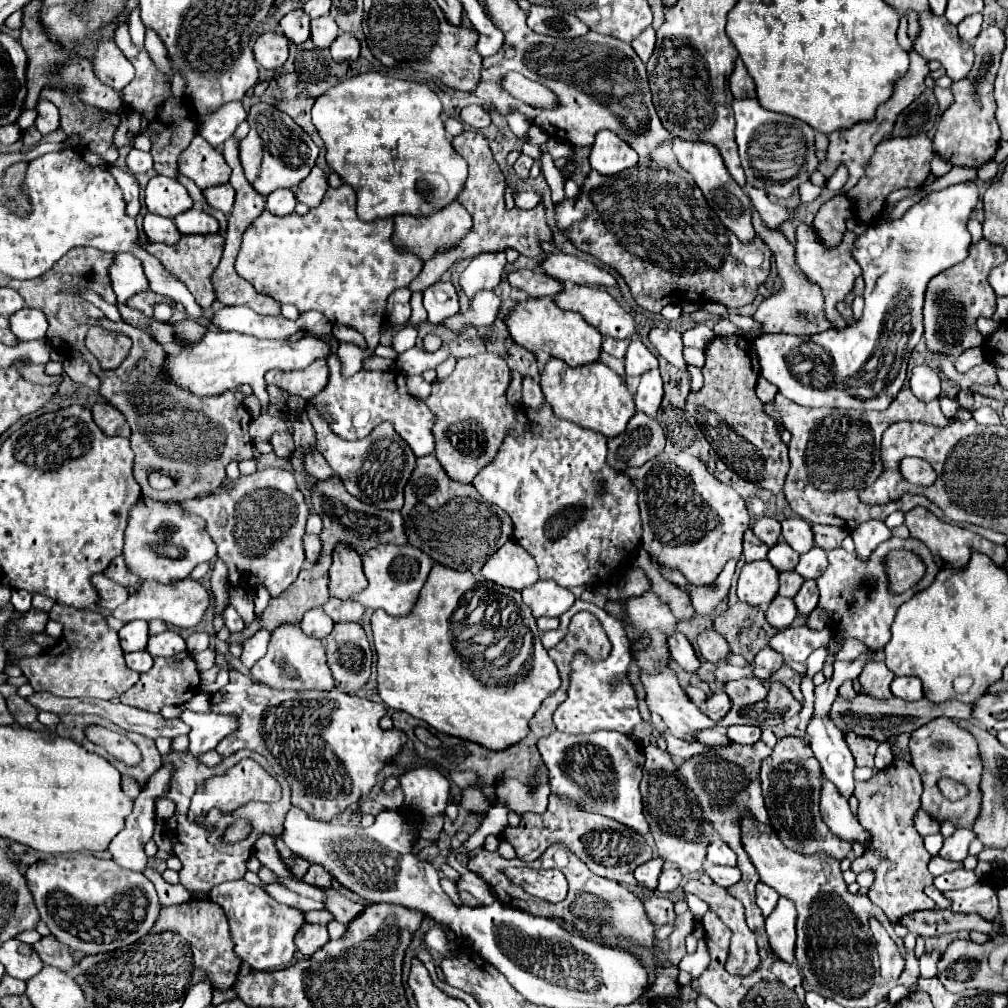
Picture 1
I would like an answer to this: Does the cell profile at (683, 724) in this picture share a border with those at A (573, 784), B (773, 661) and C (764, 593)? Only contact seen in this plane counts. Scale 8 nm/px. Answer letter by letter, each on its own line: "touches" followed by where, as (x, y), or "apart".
A: apart
B: apart
C: apart

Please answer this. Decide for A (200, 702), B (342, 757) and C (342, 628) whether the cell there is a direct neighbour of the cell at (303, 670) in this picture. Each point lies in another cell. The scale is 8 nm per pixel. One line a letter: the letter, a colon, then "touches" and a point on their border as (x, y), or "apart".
A: apart
B: touches (289, 688)
C: touches (327, 662)

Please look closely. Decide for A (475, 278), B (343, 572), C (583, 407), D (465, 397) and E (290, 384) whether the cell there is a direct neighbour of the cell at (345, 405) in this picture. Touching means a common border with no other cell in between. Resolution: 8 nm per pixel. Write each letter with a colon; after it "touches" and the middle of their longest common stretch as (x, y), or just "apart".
A: apart
B: apart
C: apart
D: touches (434, 424)
E: touches (324, 385)

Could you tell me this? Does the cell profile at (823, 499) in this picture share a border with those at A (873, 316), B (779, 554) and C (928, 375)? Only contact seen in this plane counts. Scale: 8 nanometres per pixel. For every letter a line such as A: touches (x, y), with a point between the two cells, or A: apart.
A: touches (836, 407)
B: apart
C: touches (920, 399)

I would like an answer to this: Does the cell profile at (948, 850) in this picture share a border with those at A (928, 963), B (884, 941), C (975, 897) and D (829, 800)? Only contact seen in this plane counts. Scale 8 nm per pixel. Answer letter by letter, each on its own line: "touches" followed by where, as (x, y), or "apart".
A: apart
B: apart
C: apart
D: apart

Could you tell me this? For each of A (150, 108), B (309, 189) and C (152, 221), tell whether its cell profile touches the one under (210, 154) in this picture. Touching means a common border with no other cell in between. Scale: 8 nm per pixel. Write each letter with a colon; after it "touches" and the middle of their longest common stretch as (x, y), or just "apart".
A: touches (183, 150)
B: apart
C: apart

